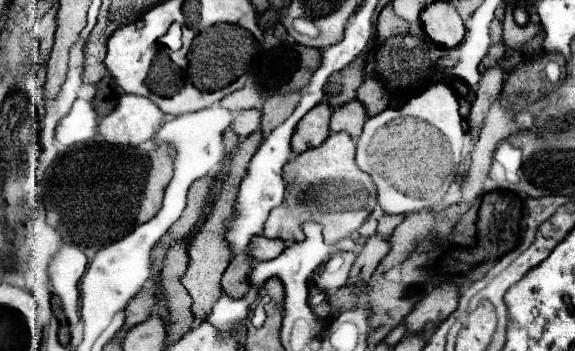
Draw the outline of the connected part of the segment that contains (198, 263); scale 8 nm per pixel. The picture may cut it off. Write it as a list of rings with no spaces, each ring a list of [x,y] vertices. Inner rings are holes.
[[[257,130],[257,132],[253,132],[251,136],[247,136],[247,138],[239,144],[237,154],[233,154],[231,160],[229,160],[227,176],[225,176],[225,180],[223,180],[221,186],[219,186],[219,194],[215,196],[213,210],[211,210],[209,218],[205,220],[205,224],[199,228],[199,232],[197,232],[197,234],[191,238],[191,242],[189,242],[189,248],[187,248],[187,250],[189,250],[189,258],[191,258],[191,260],[189,260],[189,268],[187,268],[185,276],[183,276],[183,286],[189,290],[189,294],[191,294],[191,298],[193,298],[193,314],[195,314],[197,318],[201,318],[201,320],[207,318],[211,306],[215,304],[215,300],[217,300],[219,294],[221,294],[221,276],[223,276],[223,272],[227,270],[227,266],[229,266],[229,262],[231,262],[229,242],[223,238],[225,226],[227,226],[227,222],[235,216],[235,196],[237,196],[237,192],[239,192],[239,184],[241,184],[243,176],[247,174],[247,166],[249,166],[253,154],[257,152],[261,140],[263,140],[263,132]]]

